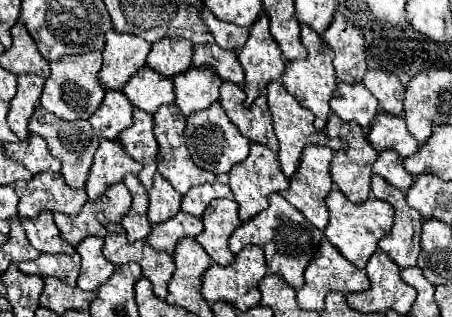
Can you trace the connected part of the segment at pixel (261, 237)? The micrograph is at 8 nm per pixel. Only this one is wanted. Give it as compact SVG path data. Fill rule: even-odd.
M280 193L270 195L270 207L250 221L242 223L230 237L230 251L240 253L246 245L258 245L266 253L266 263L270 273L280 275L282 281L286 281L290 287L300 289L304 285L304 269L312 261L312 257L320 249L320 241L324 239L324 233L316 229L304 215L292 207Z

